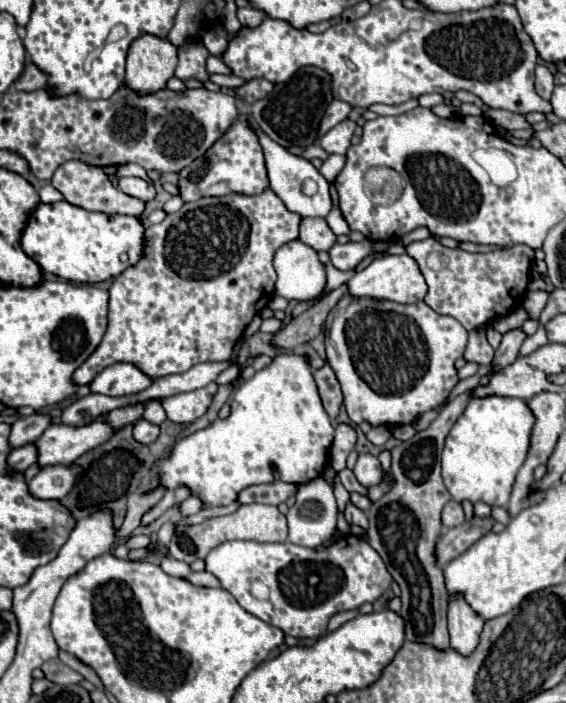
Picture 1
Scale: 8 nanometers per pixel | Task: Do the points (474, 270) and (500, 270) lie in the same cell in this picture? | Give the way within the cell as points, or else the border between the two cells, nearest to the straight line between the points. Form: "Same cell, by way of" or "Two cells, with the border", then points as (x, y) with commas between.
Same cell, by way of (488, 272)

